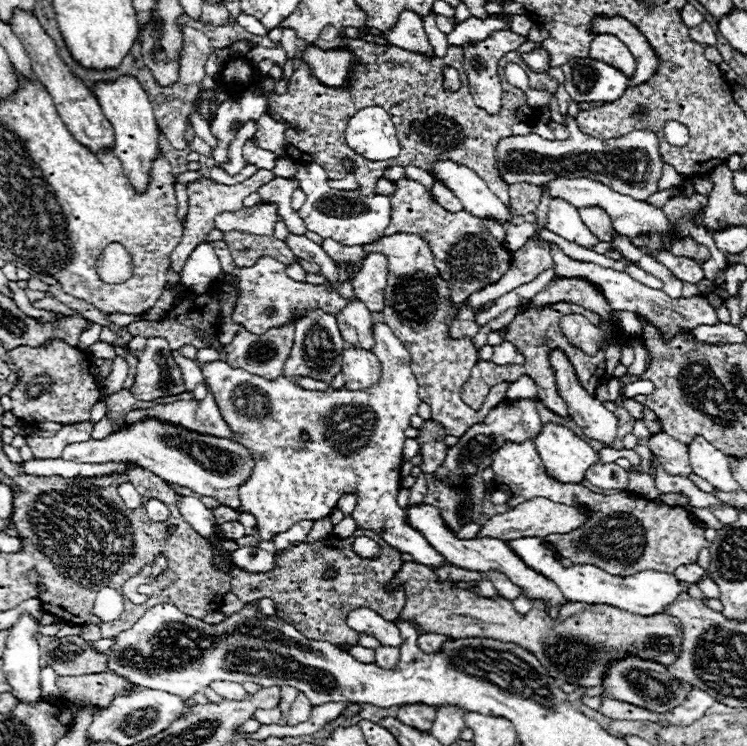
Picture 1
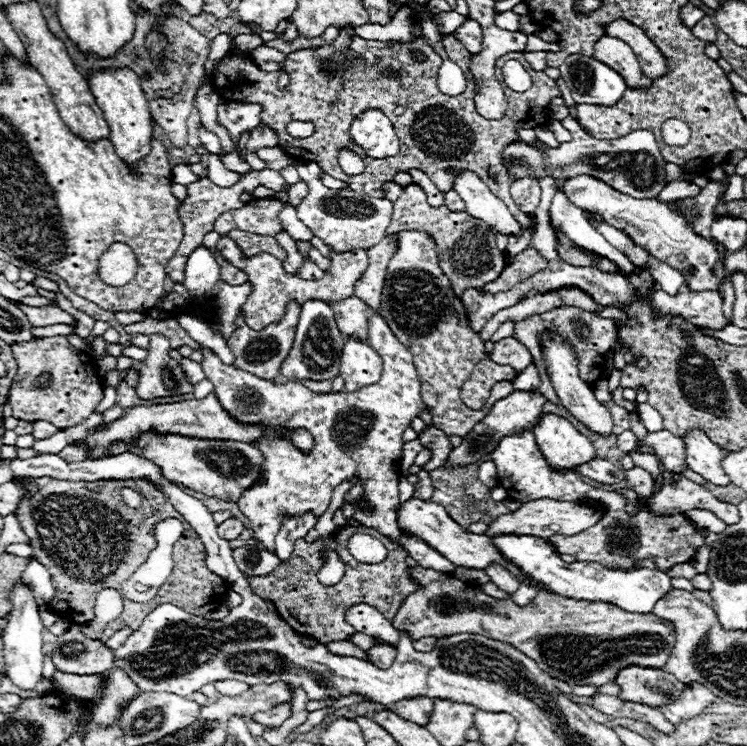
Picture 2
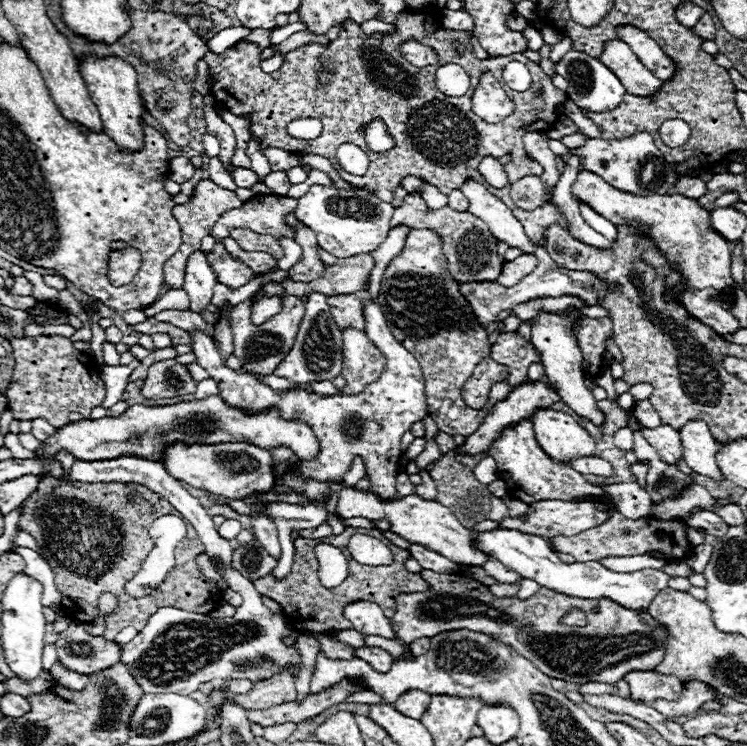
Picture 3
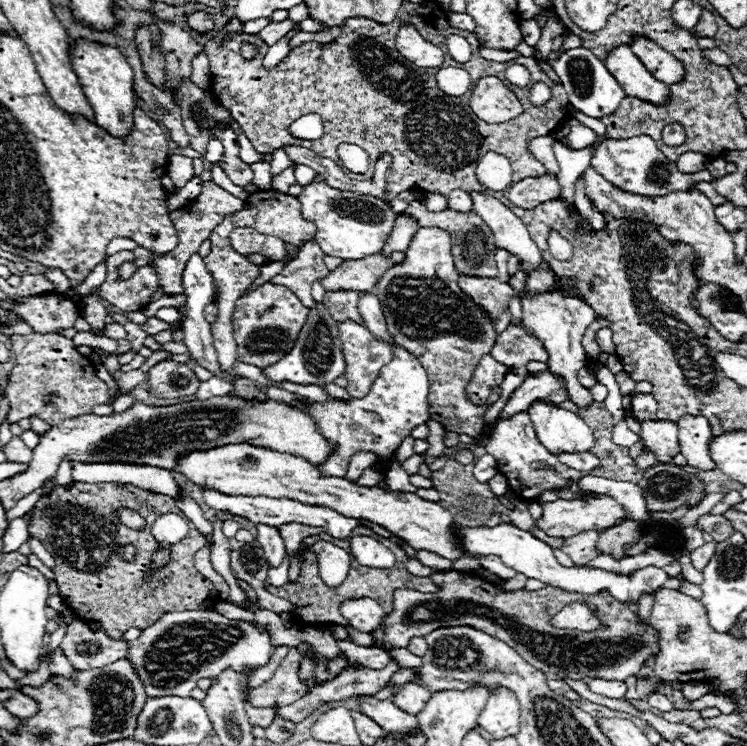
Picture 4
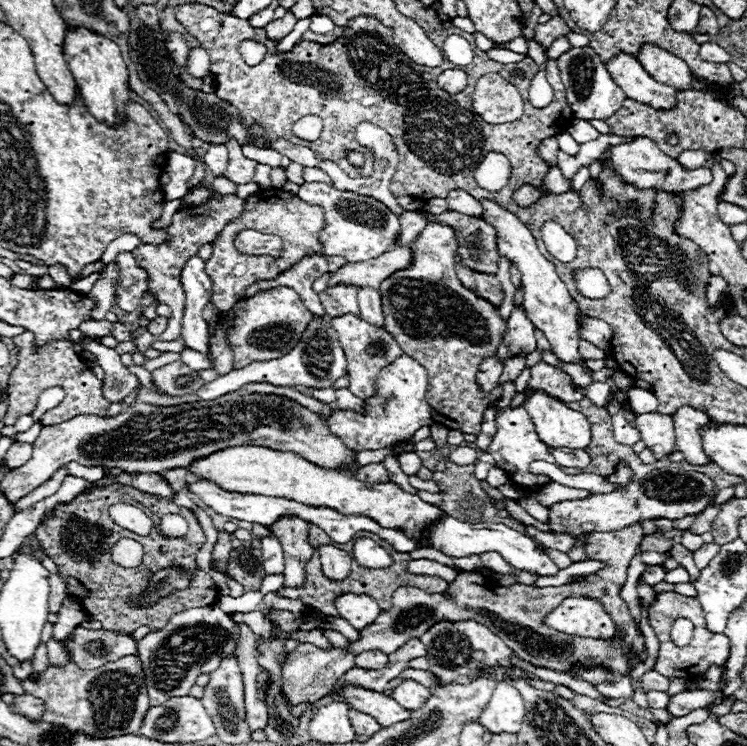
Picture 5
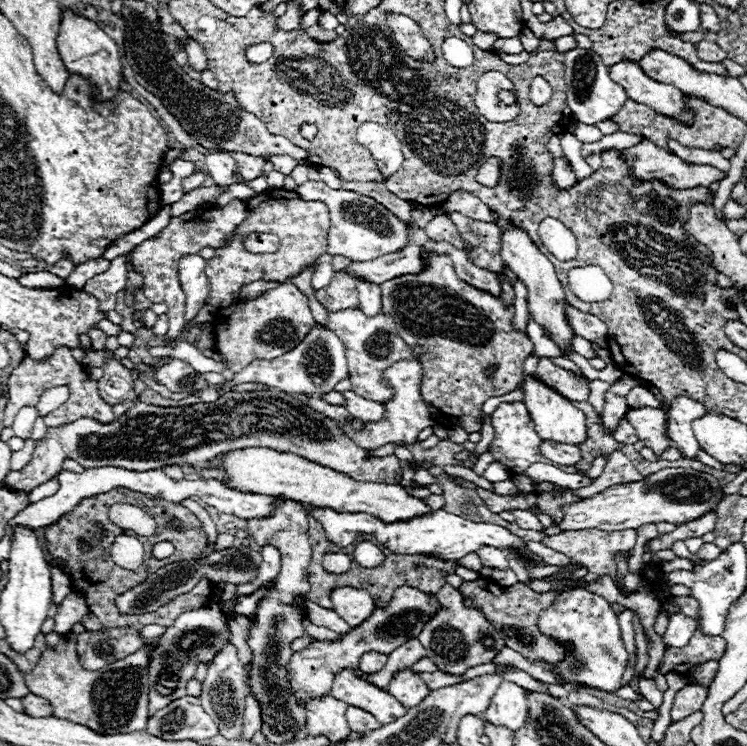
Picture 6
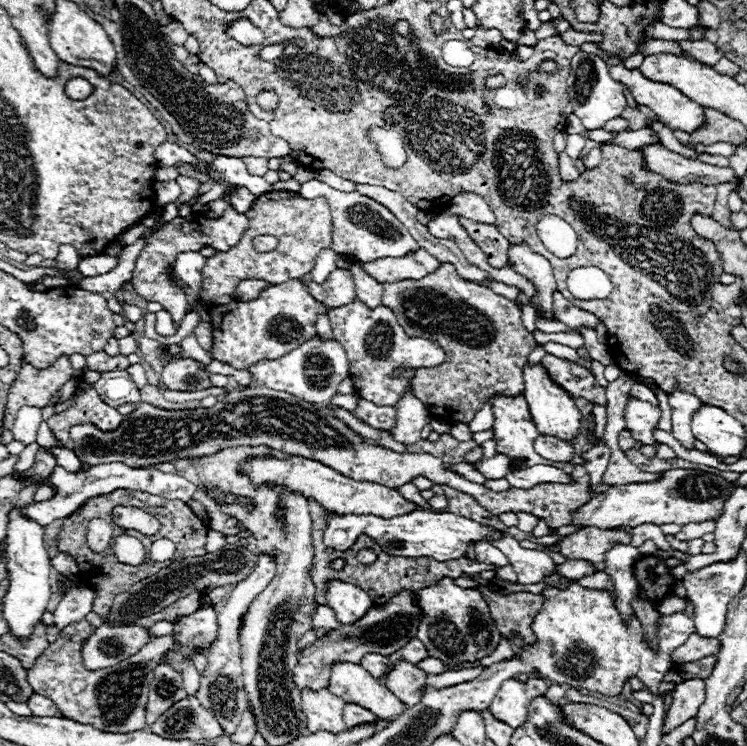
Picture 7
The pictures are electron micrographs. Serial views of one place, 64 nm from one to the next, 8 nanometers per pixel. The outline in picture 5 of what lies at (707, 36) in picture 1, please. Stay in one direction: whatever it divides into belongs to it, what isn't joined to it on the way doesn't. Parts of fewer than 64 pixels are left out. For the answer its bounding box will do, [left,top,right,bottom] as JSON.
[696,6,720,34]

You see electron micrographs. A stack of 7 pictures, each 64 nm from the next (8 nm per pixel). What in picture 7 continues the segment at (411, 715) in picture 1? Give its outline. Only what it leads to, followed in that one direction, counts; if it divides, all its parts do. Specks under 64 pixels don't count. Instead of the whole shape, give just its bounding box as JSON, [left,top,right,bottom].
[386,660,426,706]

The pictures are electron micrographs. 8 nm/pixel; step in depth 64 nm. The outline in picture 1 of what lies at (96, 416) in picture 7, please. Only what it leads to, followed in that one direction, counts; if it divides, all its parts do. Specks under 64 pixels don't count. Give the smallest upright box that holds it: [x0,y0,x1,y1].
[8,340,98,424]

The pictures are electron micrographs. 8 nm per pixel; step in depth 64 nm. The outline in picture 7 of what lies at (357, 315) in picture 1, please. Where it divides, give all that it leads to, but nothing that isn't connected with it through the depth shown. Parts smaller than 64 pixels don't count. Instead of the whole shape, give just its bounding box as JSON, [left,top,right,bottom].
[308,268,356,308]

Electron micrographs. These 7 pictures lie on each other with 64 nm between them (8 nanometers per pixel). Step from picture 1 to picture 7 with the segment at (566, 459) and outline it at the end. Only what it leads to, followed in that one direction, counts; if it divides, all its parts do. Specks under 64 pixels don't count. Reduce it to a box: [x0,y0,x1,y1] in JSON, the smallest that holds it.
[524,364,582,442]

